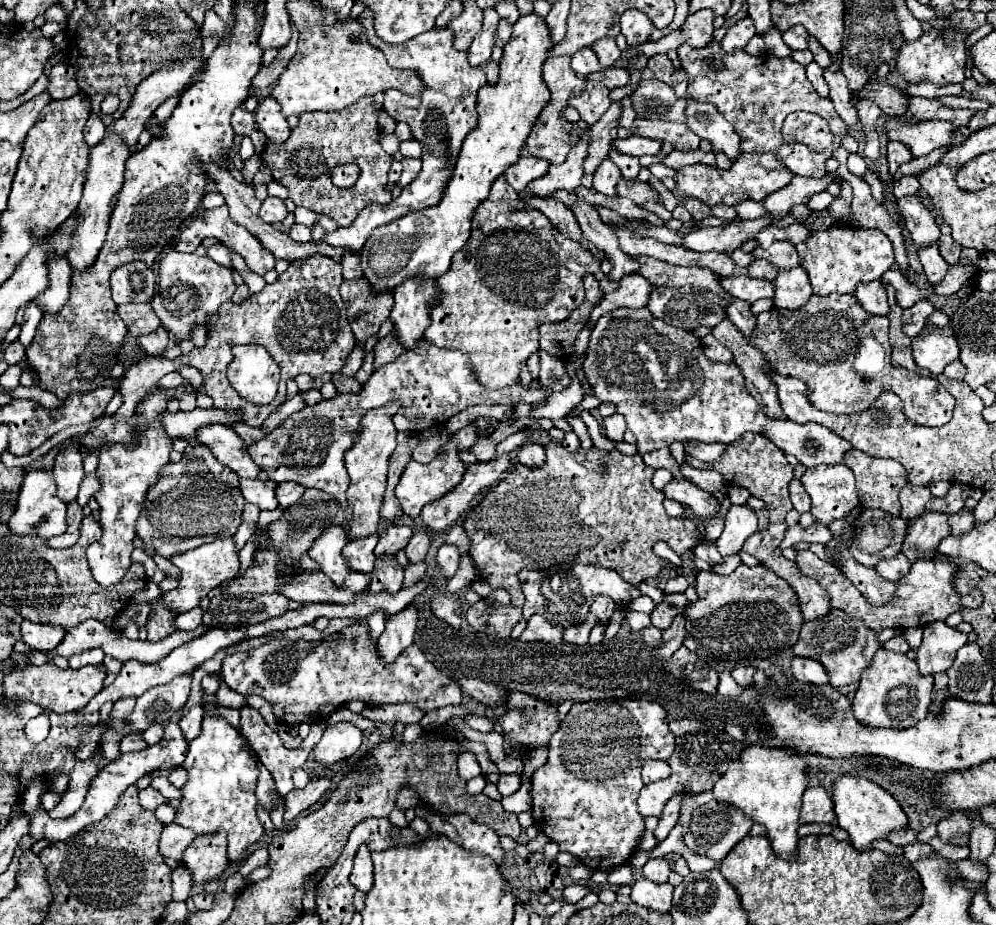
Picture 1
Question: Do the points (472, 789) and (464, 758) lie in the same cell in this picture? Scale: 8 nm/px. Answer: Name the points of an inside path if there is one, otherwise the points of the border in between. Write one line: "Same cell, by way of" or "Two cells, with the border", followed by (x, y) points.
Two cells, with the border (466, 782), (482, 774)

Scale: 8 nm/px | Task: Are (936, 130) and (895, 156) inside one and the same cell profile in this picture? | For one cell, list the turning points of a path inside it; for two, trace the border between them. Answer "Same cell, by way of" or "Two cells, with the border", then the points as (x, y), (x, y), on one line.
Two cells, with the border (890, 140), (905, 143), (906, 148), (909, 148), (911, 150), (911, 153), (913, 154), (914, 158)

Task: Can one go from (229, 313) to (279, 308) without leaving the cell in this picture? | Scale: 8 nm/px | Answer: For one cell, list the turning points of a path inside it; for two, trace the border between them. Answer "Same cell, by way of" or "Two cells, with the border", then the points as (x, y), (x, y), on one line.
Same cell, by way of (272, 313)

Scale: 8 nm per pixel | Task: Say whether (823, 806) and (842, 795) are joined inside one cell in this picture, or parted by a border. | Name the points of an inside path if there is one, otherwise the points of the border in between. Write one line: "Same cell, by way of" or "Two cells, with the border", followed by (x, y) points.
Two cells, with the border (831, 793), (836, 815), (835, 823)

